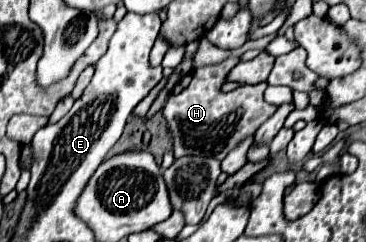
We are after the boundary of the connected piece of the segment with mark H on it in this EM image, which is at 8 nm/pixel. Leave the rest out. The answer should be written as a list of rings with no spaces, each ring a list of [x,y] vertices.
[[[228,57],[218,65],[210,65],[210,69],[200,67],[192,69],[170,93],[164,105],[164,117],[172,131],[174,157],[182,155],[202,155],[224,159],[234,147],[238,147],[246,137],[254,135],[256,129],[274,115],[276,105],[264,101],[264,91],[268,83],[258,85],[240,85],[230,93],[220,93],[218,85],[224,83],[228,71],[238,63],[238,57]]]

